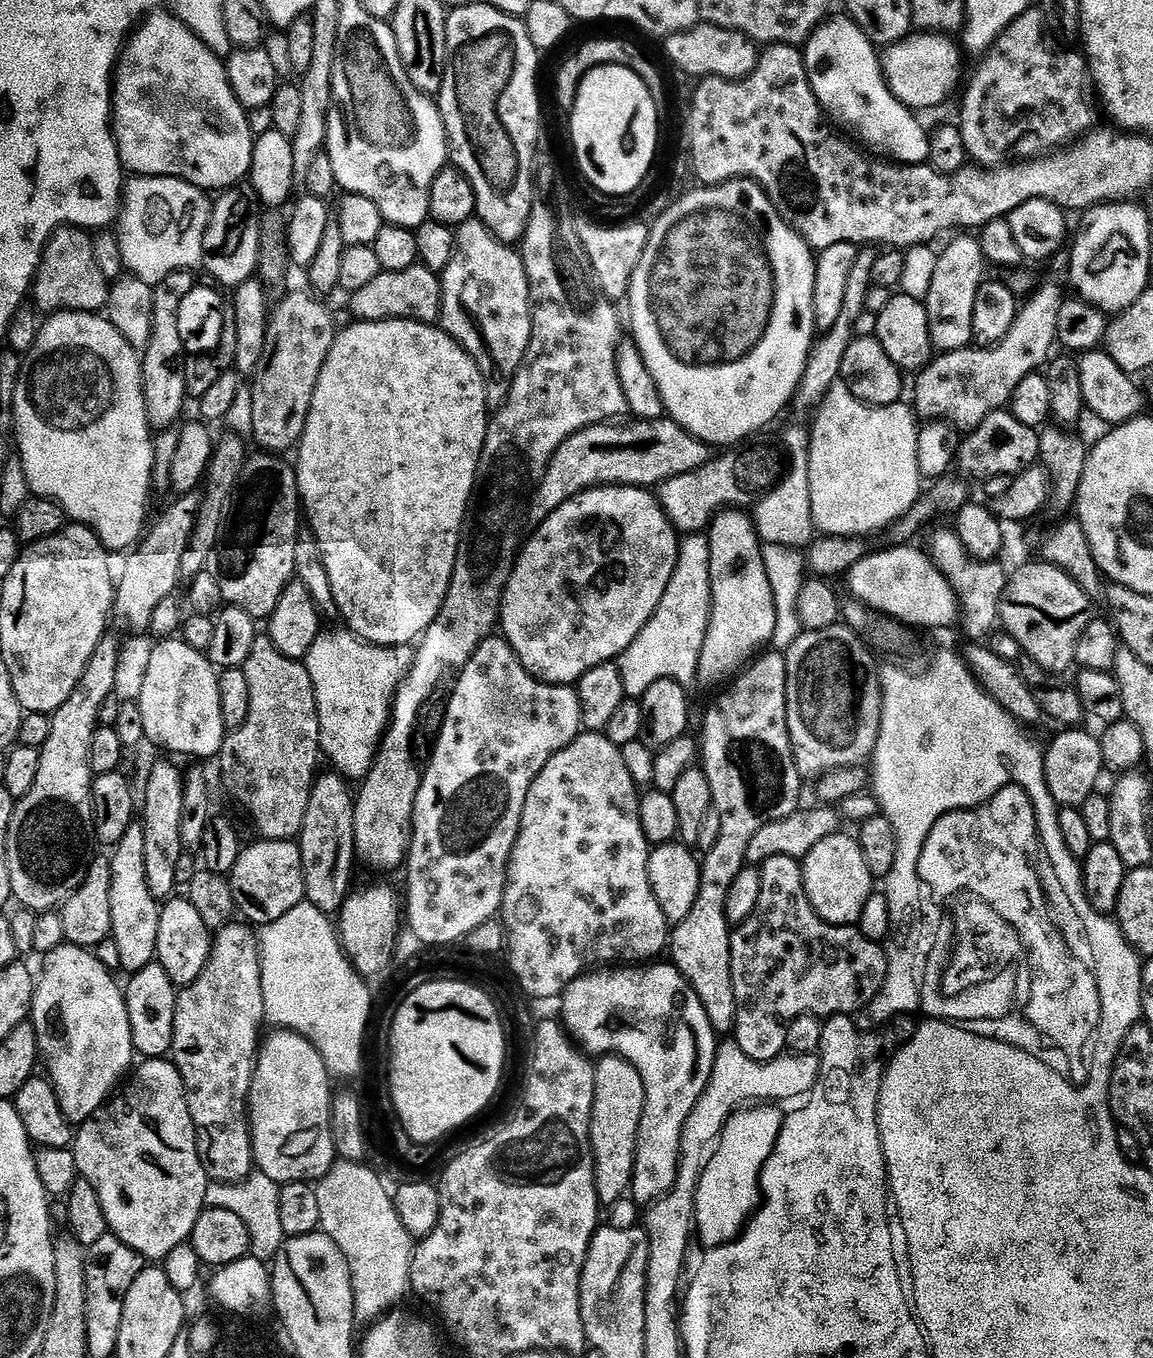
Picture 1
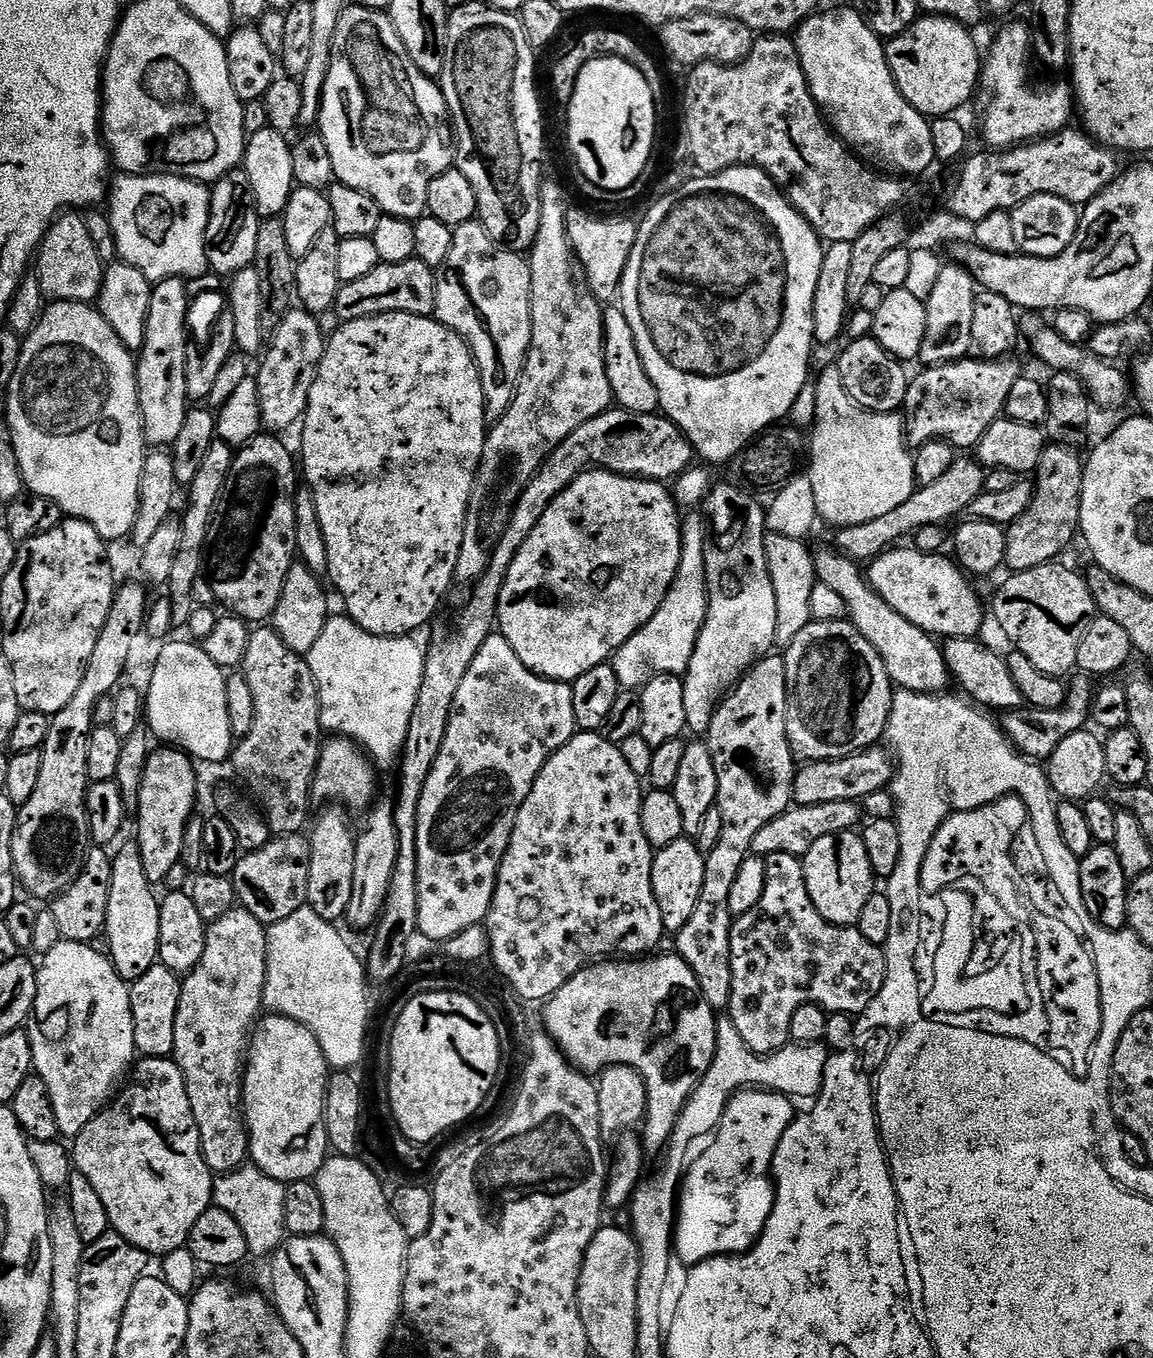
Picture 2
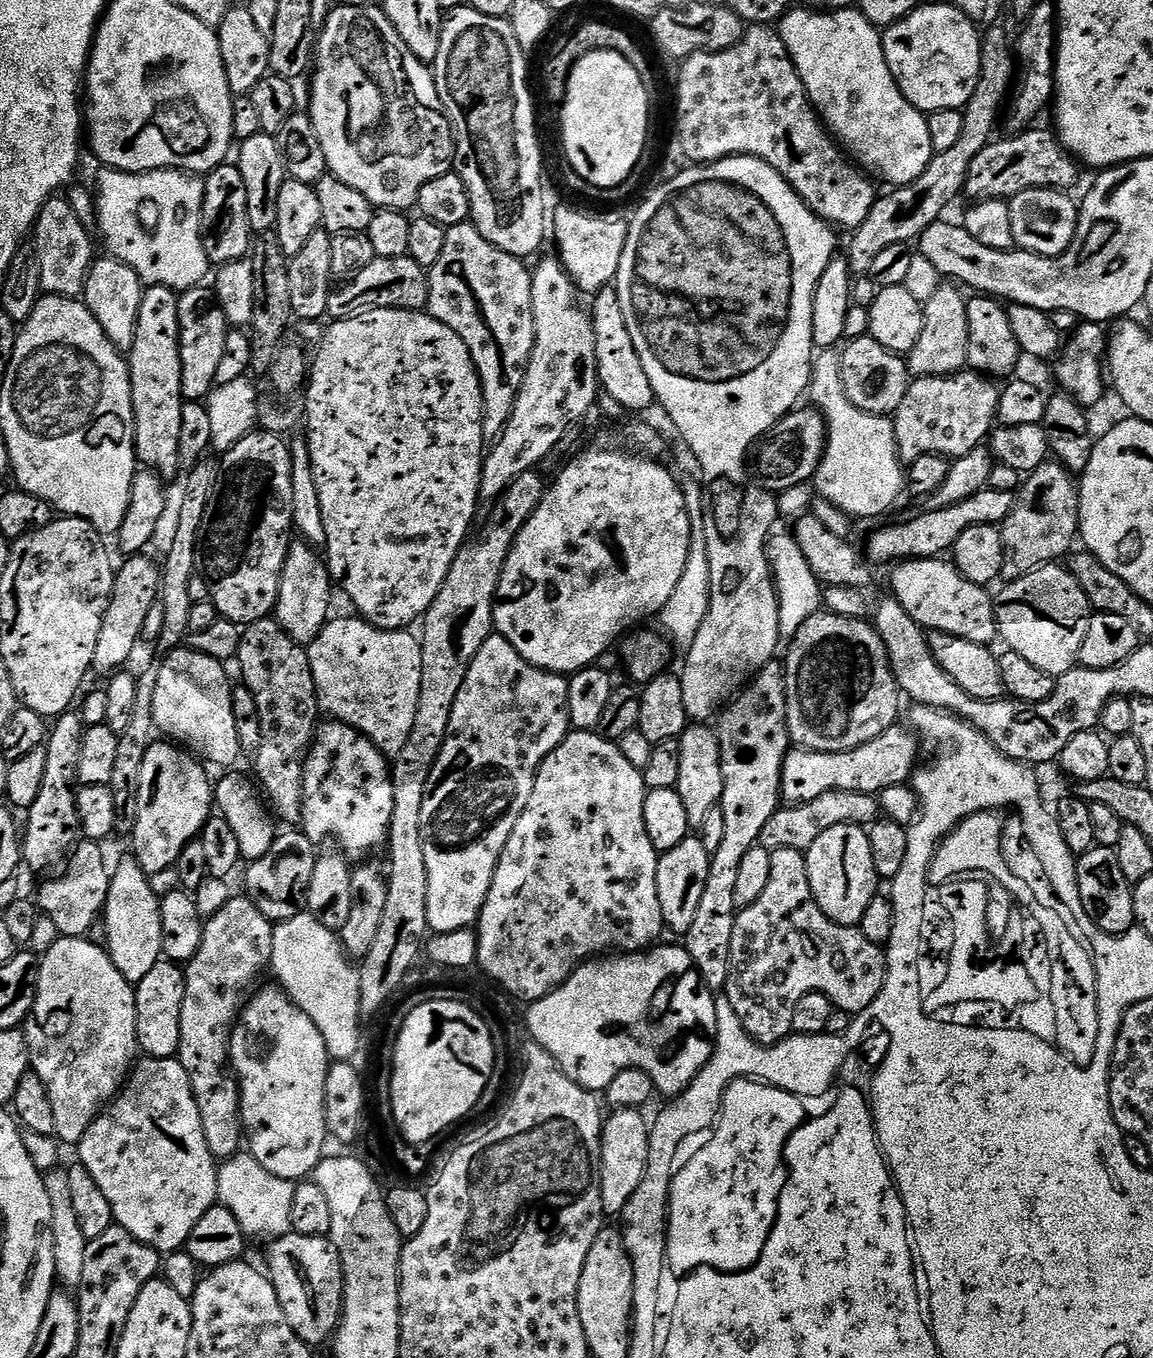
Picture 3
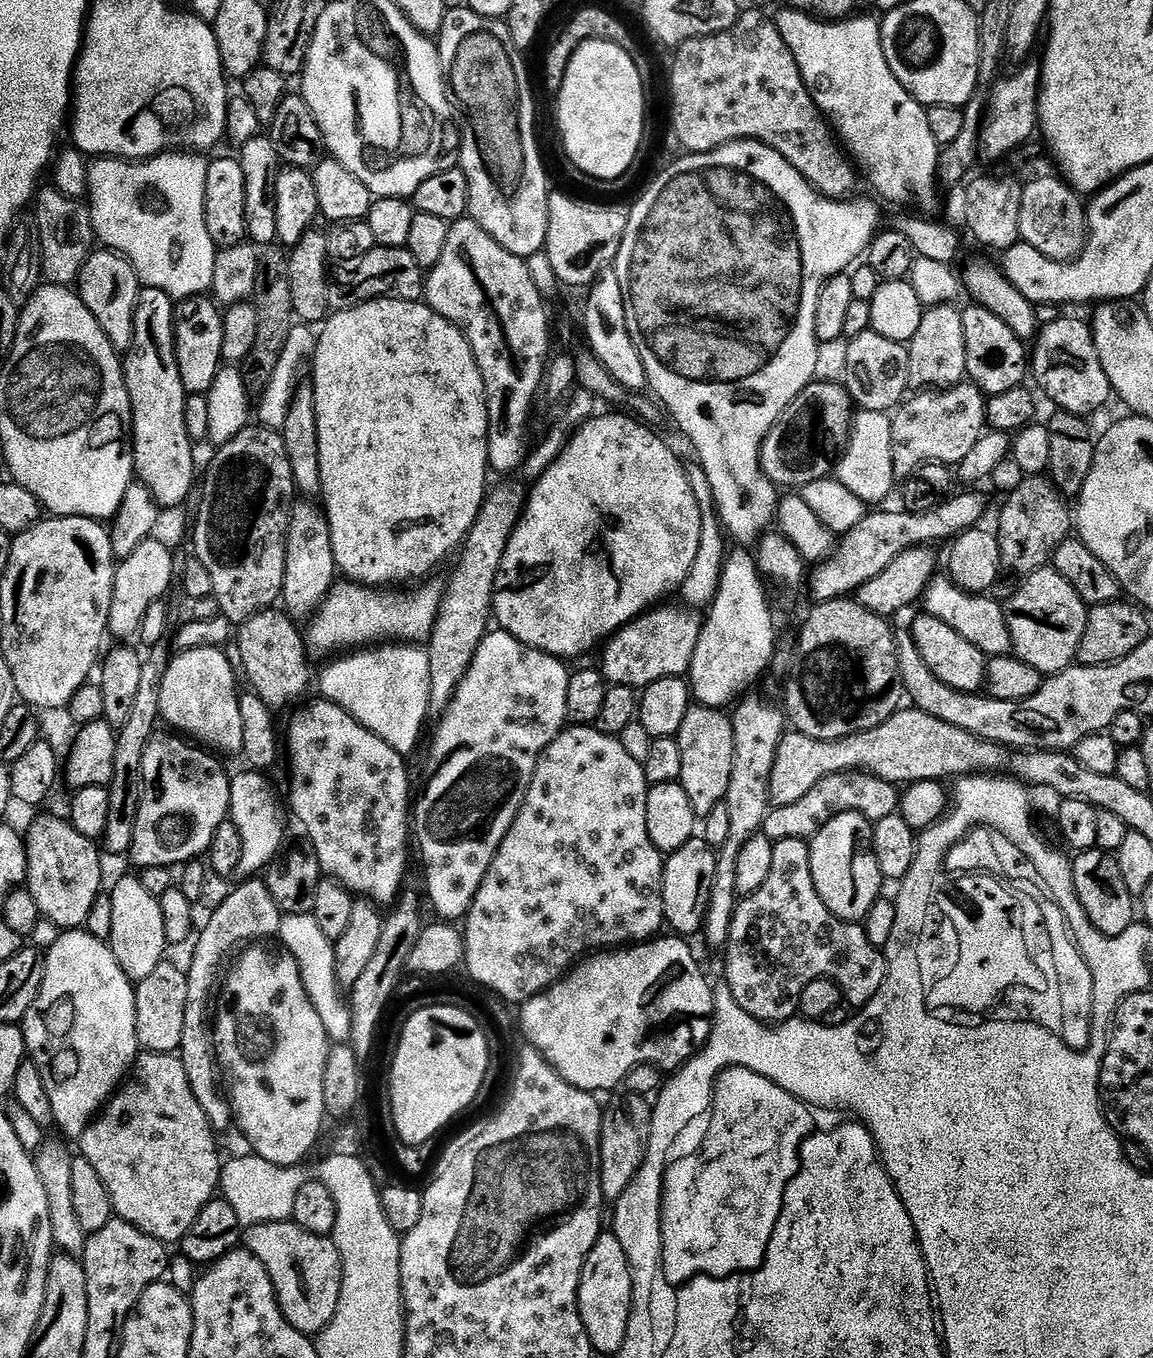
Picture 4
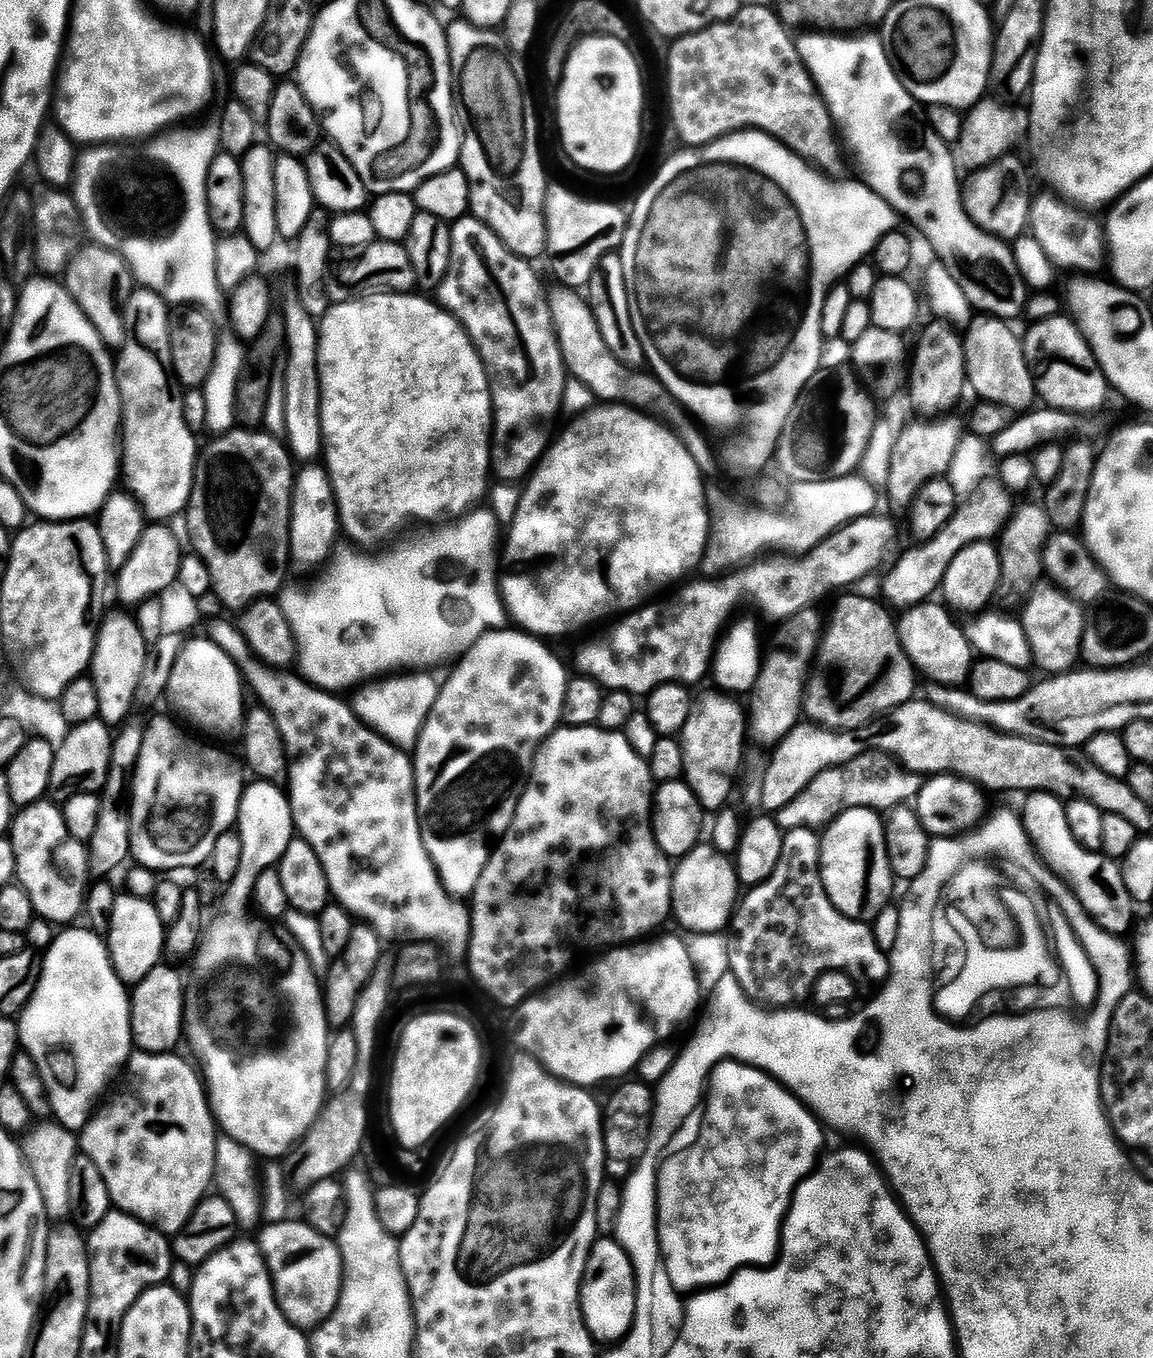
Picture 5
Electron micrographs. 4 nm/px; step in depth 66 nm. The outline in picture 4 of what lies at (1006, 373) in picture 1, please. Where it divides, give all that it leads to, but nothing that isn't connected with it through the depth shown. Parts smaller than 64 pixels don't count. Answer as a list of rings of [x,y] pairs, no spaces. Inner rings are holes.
[[[971,382],[953,388],[920,390],[895,409],[891,422],[892,465],[897,477],[907,478],[915,476],[924,464],[959,466],[989,427],[988,400]]]

